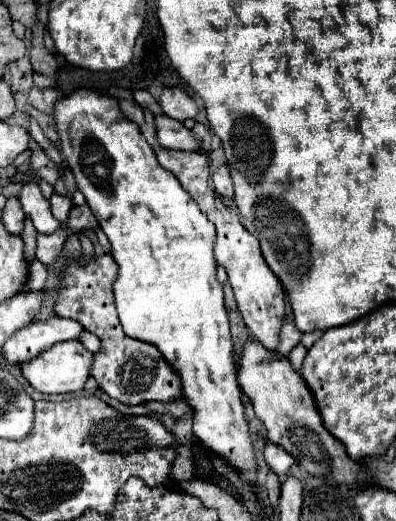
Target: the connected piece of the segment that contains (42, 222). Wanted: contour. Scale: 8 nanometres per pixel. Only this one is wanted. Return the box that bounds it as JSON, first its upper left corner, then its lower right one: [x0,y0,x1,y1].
[19,183,59,233]

